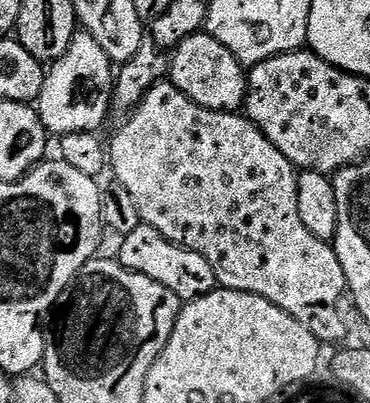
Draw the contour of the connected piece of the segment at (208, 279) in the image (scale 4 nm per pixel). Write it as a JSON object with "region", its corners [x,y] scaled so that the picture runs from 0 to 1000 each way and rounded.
{"region":[[[384,551],[370,566],[351,571],[351,581],[332,586],[322,603],[319,653],[332,665],[395,690],[416,690],[416,700],[449,710],[449,720],[470,720],[489,749],[530,744],[581,725],[589,712],[578,670],[568,670],[568,650],[557,650],[546,630],[524,630],[524,620],[459,600],[435,576],[416,571],[416,561]]]}

